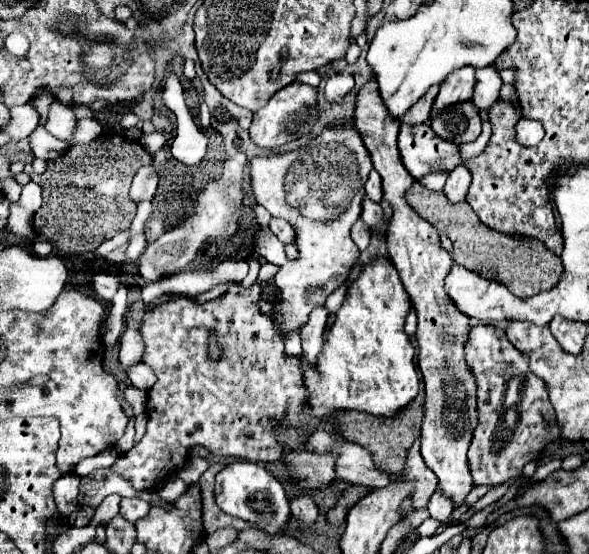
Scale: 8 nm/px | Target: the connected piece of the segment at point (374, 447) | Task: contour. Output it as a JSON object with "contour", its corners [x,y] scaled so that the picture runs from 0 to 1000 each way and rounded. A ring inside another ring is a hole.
{"contour":[[[715,699],[705,724],[694,727],[694,735],[688,735],[671,756],[633,753],[633,749],[610,745],[610,742],[586,742],[582,749],[576,749],[569,756],[569,764],[576,764],[576,782],[589,796],[620,807],[650,850],[681,854],[688,847],[688,829],[691,829],[694,807],[701,803],[701,792],[708,792],[715,785],[711,778],[715,778],[715,764],[718,764],[718,731],[722,731],[722,709],[718,709],[718,699]],[[711,735],[715,735],[715,756],[711,756]]]}

